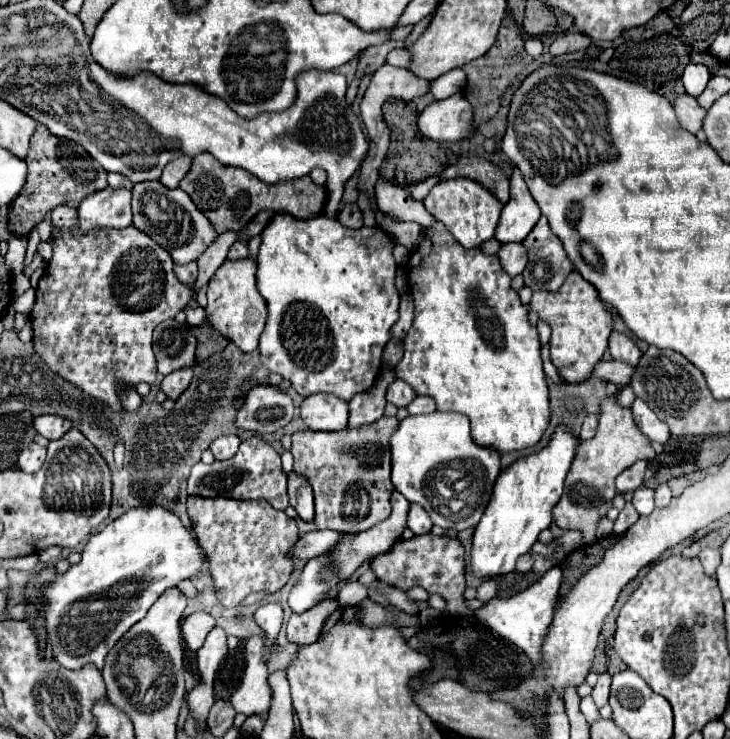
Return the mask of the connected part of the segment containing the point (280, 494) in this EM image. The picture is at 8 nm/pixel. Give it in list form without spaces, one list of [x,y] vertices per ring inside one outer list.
[[[250,437],[240,443],[236,455],[226,461],[214,461],[206,465],[198,461],[192,467],[188,477],[188,495],[202,497],[232,497],[232,499],[266,499],[274,509],[286,509],[288,491],[286,491],[288,475],[280,465],[280,455],[264,443],[264,439]]]

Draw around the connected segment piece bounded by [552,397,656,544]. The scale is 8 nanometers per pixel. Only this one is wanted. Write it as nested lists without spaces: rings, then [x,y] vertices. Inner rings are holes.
[[[608,397],[602,401],[602,413],[598,421],[598,433],[588,439],[580,441],[576,457],[572,461],[572,467],[566,477],[564,493],[556,507],[552,509],[552,519],[554,523],[568,531],[568,529],[582,529],[584,531],[584,543],[589,544],[597,540],[596,523],[600,517],[604,517],[612,505],[612,497],[616,495],[614,479],[618,473],[622,473],[626,467],[630,467],[638,459],[652,459],[656,453],[650,447],[648,437],[636,427],[632,419],[630,409],[620,409],[614,401],[614,397]],[[584,487],[584,489],[582,489]],[[586,491],[590,495],[586,495]]]

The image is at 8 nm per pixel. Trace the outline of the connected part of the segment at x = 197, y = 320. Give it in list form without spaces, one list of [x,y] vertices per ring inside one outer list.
[[[194,299],[186,305],[184,313],[186,313],[186,323],[192,325],[192,327],[200,327],[200,325],[206,321],[206,311],[204,311],[204,307],[200,307]]]

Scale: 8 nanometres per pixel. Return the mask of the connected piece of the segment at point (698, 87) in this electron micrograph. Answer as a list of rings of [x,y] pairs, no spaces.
[[[688,63],[686,69],[684,69],[684,75],[682,75],[684,89],[692,97],[696,97],[696,95],[700,95],[704,91],[708,79],[710,79],[708,69],[704,65],[696,65],[696,63]]]

